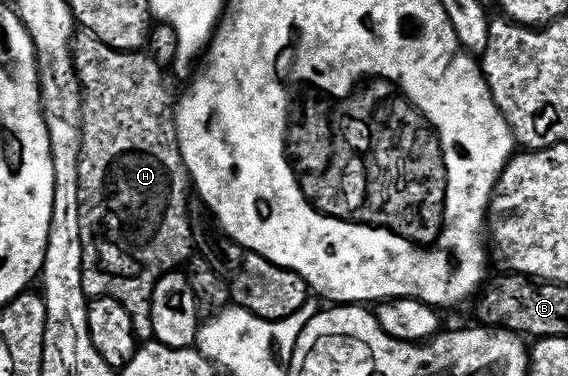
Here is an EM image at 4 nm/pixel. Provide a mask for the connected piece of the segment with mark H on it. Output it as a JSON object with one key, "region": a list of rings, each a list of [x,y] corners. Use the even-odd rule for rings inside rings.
{"region":[[[78,29],[73,35],[73,66],[77,69],[77,79],[81,81],[81,93],[83,101],[81,104],[81,151],[79,152],[79,164],[77,165],[77,180],[75,189],[81,193],[81,206],[79,206],[81,228],[81,237],[79,243],[82,246],[82,291],[90,299],[108,296],[110,298],[118,298],[122,304],[128,308],[129,315],[133,317],[133,331],[137,334],[138,339],[149,340],[154,337],[153,319],[151,317],[151,291],[154,289],[155,283],[162,273],[170,269],[172,262],[184,264],[191,253],[195,250],[193,245],[193,226],[189,223],[189,194],[191,198],[191,179],[187,169],[186,159],[183,157],[181,147],[177,144],[177,123],[175,121],[175,97],[173,98],[173,90],[165,83],[166,71],[156,62],[154,58],[150,58],[145,52],[130,52],[127,50],[116,50],[107,44],[103,44],[103,40],[90,32],[90,30]],[[105,234],[110,234],[117,242],[125,245],[125,254],[129,258],[133,258],[138,254],[141,258],[150,258],[153,263],[150,266],[141,266],[134,274],[112,274],[109,266],[105,262],[99,262],[101,254],[101,245],[105,242]]]}

